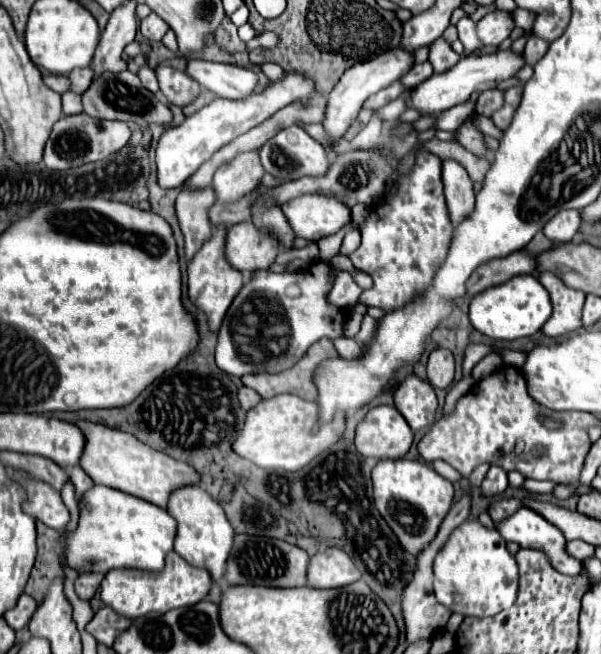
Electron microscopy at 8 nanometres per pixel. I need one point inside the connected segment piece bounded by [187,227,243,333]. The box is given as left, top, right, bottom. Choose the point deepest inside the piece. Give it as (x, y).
(212, 285)

